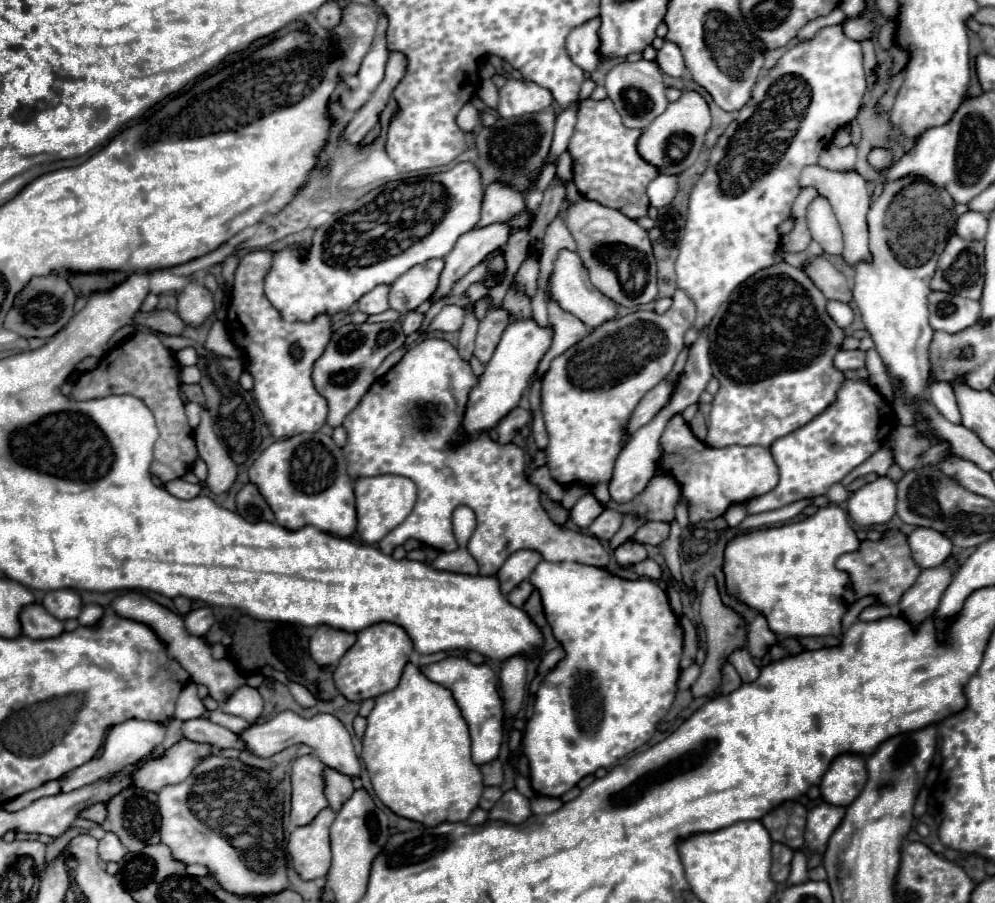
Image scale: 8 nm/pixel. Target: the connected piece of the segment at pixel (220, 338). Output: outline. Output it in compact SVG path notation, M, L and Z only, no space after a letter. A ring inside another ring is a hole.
M213 322L211 330L209 330L209 336L207 336L207 342L205 342L205 348L217 356L229 356L229 358L237 358L241 356L239 350L229 342L227 338L227 332L225 332L225 324L223 322Z

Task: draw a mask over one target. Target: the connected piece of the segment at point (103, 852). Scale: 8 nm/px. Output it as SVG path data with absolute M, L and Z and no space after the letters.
M107 832L105 838L99 840L97 852L99 852L101 860L105 860L105 862L119 862L127 854L127 848L123 848L121 840L113 832Z

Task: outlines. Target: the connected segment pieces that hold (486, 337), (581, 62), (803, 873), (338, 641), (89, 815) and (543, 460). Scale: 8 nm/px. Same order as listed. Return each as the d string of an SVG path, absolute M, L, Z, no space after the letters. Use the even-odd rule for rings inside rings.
M489 310L487 318L479 322L479 330L477 330L477 340L475 340L475 356L479 358L479 362L487 364L503 330L509 324L509 314L503 310Z
M593 18L593 20L581 24L579 28L575 28L567 38L567 52L569 52L571 60L587 72L593 72L599 66L597 28L599 28L599 18Z
M795 852L791 862L791 876L787 878L787 884L801 884L807 880L807 854Z
M319 626L309 642L309 654L319 666L337 664L339 658L355 644L353 632L335 630L331 626Z
M93 804L91 808L83 808L83 812L79 812L79 818L103 824L103 820L107 818L107 804Z
M677 290L673 294L673 306L663 316L657 316L655 312L633 312L629 316L615 318L593 330L587 338L571 346L561 356L557 356L551 362L547 374L543 376L541 388L543 418L549 434L549 446L545 452L539 452L535 456L531 466L537 468L549 464L551 476L563 486L573 482L585 486L609 482L615 458L627 440L623 436L625 422L629 420L637 402L671 372L677 354L683 350L683 336L689 328L693 328L693 322L695 302L683 290Z

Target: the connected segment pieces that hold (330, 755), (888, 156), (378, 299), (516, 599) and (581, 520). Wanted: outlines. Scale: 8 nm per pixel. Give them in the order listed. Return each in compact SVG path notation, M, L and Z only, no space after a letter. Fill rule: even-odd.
M285 710L265 724L251 724L243 732L239 732L237 736L239 736L239 740L243 740L245 748L259 758L269 758L269 756L273 756L273 754L277 754L293 744L307 744L315 750L317 758L323 764L327 764L329 768L335 768L337 772L347 772L347 776L351 776L351 778L359 778L359 774L361 774L361 762L355 756L351 736L345 730L345 726L331 714L317 714L309 720L305 720L299 714Z
M871 148L869 156L867 156L867 162L869 162L869 166L871 166L875 172L879 172L879 174L887 172L887 170L895 164L893 152L887 150L887 148Z
M387 284L375 286L371 292L367 292L359 300L359 310L363 310L365 314L381 314L381 312L385 312L389 308L387 296L389 296L389 286Z
M523 580L515 590L511 590L509 592L509 602L513 604L513 606L517 606L517 608L521 608L523 604L525 604L525 600L531 596L531 592L533 592L533 584L529 582L529 580Z
M585 494L585 496L579 498L577 504L571 508L571 520L573 520L579 528L587 528L601 512L603 512L603 508L601 508L599 502L595 500L595 496L593 496L593 494Z

